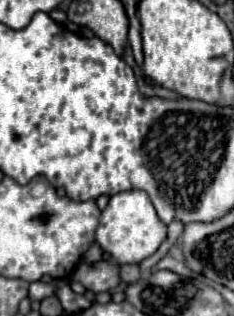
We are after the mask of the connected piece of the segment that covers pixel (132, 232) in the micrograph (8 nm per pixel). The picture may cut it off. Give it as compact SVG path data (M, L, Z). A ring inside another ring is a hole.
M125 191L113 195L107 207L103 209L99 227L95 231L95 239L101 245L101 249L109 253L115 263L121 265L123 263L137 265L143 259L151 257L157 251L157 247L163 243L165 235L167 235L167 227L159 221L155 207L151 205L145 191Z

